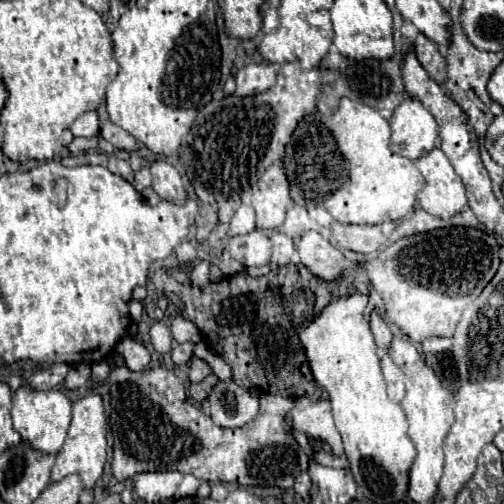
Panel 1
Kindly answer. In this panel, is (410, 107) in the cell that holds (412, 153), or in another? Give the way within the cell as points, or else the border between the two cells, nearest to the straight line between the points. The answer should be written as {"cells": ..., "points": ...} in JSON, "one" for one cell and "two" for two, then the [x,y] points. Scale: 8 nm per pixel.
{"cells":"one","points":[[414,125]]}

